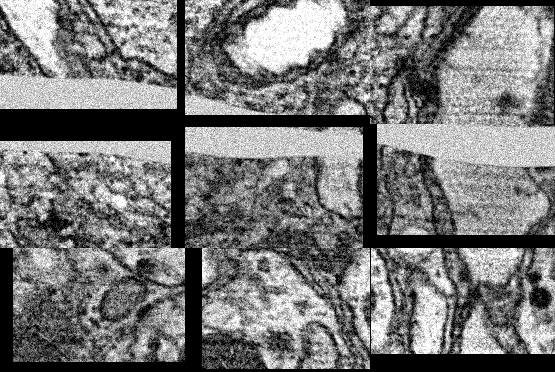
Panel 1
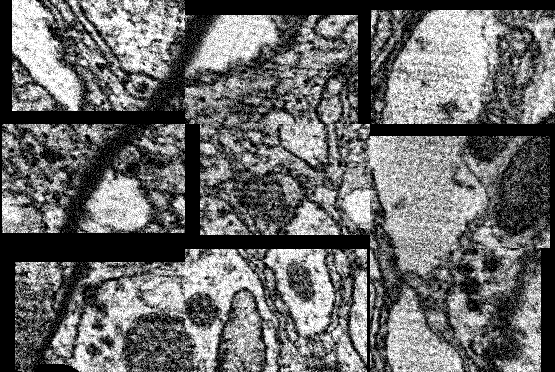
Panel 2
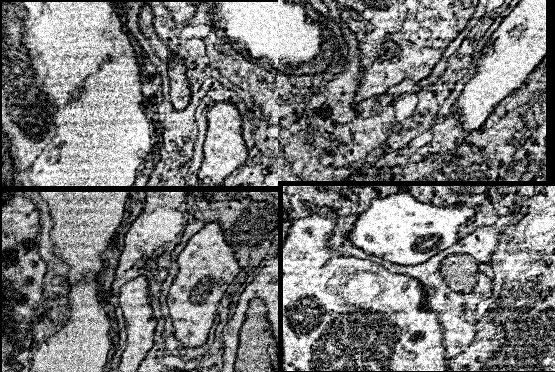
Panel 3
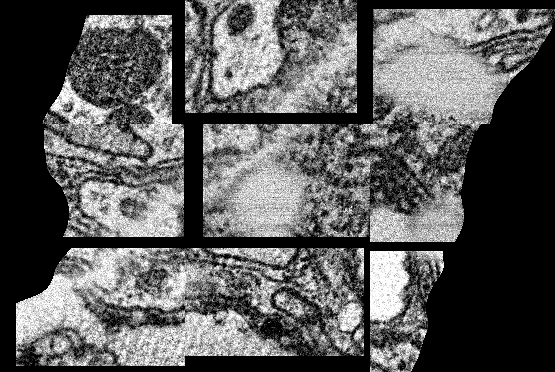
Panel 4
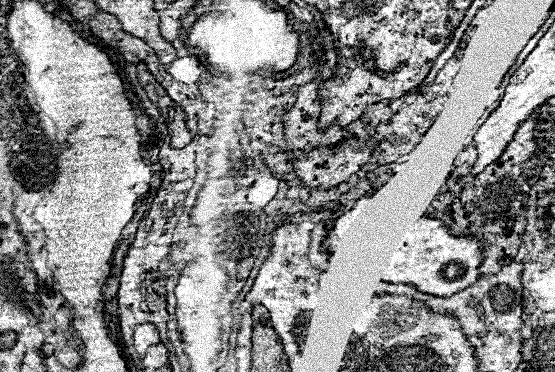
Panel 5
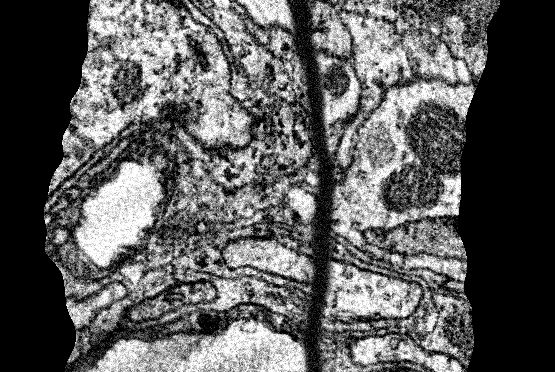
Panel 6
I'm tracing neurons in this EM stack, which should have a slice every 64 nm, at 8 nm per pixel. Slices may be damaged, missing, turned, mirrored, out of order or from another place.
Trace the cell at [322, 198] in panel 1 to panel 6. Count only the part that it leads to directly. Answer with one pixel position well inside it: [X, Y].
[267, 254]

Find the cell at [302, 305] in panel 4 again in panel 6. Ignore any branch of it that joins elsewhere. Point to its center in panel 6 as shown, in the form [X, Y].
[200, 290]

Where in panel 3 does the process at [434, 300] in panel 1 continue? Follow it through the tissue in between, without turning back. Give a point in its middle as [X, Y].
[134, 297]

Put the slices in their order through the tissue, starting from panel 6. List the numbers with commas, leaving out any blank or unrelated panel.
6, 5, 4, 3, 2, 1

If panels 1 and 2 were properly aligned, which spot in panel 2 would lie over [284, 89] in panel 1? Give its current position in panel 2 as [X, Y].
[201, 94]

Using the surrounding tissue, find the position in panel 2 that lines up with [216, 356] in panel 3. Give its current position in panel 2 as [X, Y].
[286, 351]

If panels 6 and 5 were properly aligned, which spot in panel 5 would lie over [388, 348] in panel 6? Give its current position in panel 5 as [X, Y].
[155, 366]

